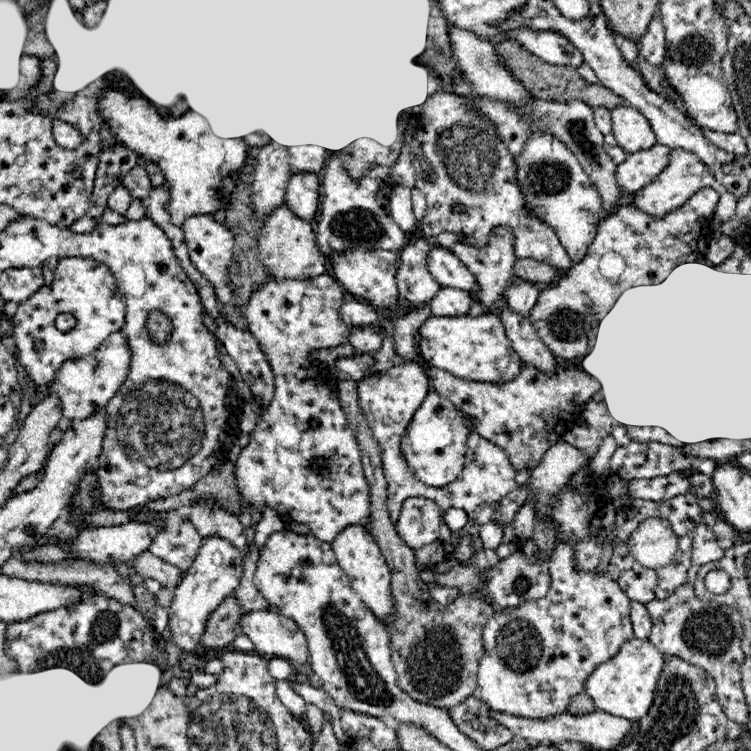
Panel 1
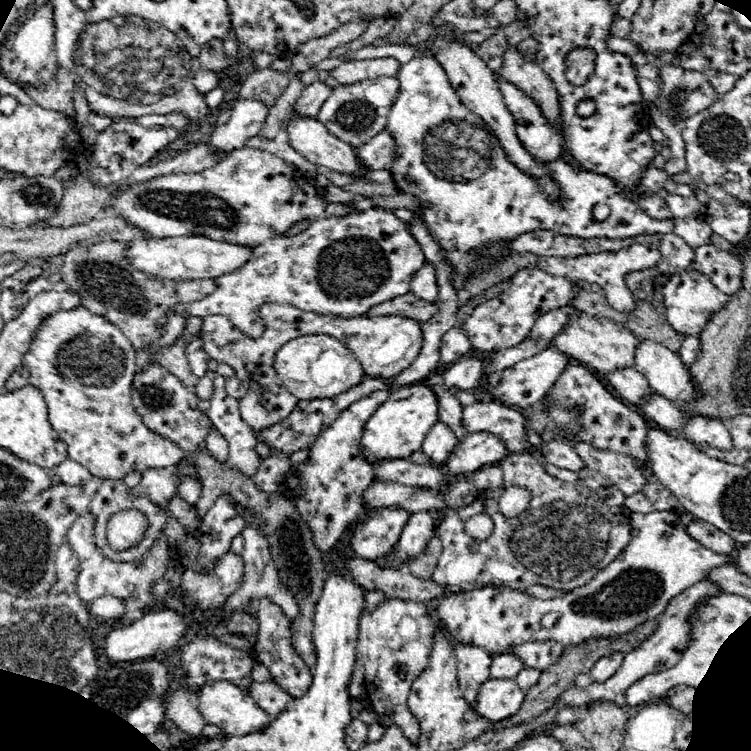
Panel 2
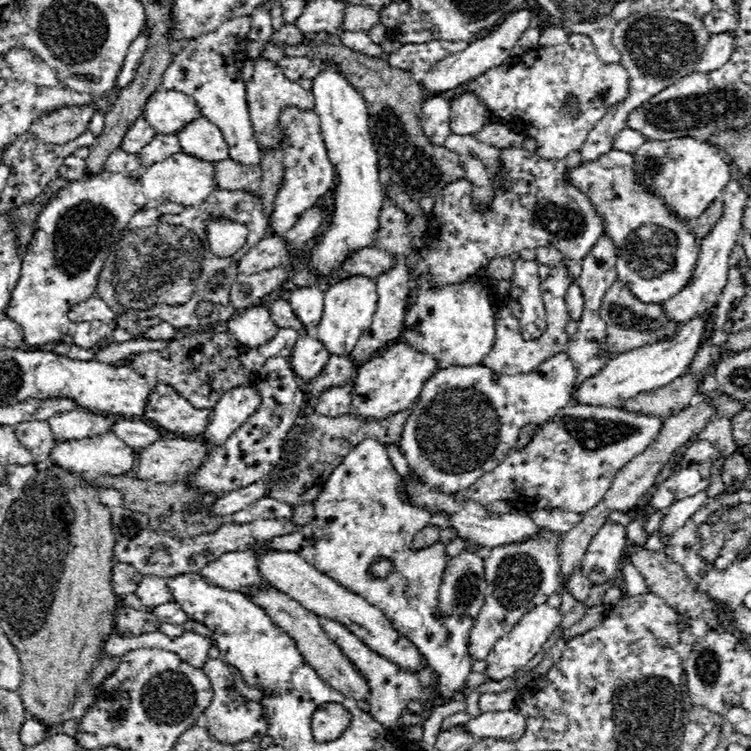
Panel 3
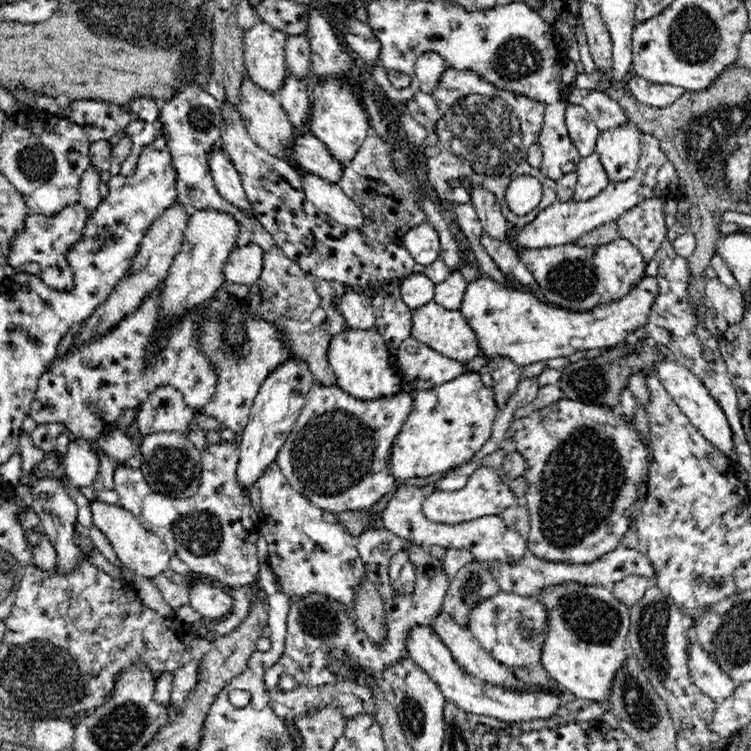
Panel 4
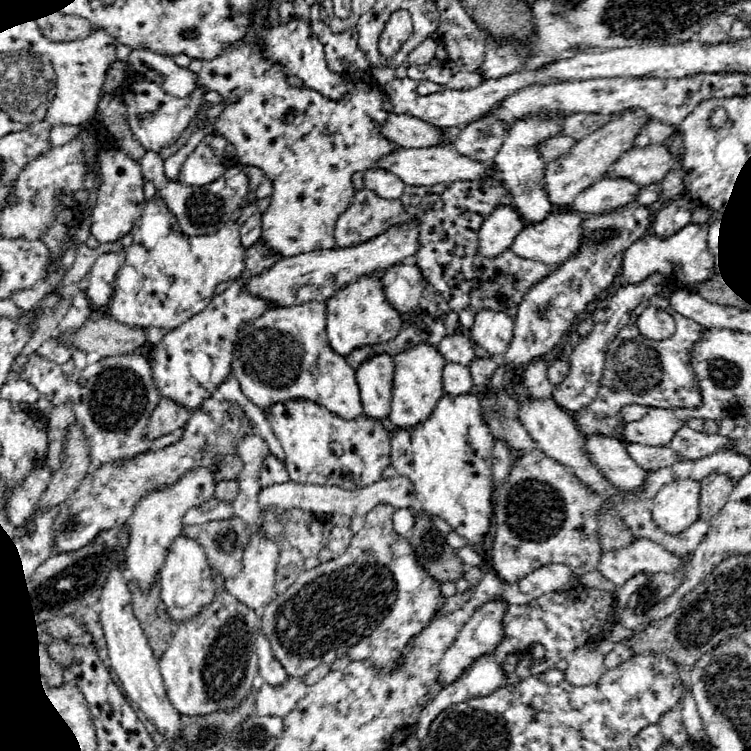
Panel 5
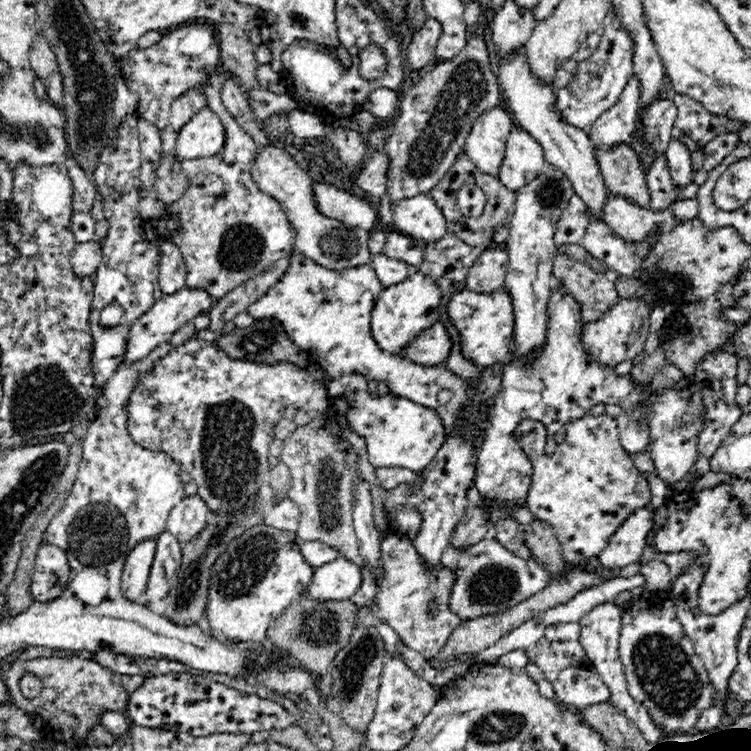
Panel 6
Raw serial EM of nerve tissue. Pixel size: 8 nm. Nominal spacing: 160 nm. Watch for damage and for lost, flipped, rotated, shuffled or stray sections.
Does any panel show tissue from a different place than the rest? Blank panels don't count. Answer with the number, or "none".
none

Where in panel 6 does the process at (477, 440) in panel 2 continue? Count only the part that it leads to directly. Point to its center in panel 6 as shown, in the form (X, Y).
(420, 218)

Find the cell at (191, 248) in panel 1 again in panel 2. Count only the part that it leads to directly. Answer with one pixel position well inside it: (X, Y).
(607, 270)

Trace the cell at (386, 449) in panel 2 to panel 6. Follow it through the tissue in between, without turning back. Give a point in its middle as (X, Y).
(402, 311)

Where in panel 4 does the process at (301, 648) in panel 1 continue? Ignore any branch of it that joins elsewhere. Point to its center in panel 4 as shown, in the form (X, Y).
(210, 600)

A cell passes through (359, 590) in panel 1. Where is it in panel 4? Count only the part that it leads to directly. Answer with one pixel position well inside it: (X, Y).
(422, 645)

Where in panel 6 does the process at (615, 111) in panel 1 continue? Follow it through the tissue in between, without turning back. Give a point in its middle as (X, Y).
(203, 134)

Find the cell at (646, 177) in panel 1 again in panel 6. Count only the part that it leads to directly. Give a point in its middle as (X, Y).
(333, 245)

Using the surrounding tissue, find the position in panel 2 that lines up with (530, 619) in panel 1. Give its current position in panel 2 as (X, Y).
(111, 379)

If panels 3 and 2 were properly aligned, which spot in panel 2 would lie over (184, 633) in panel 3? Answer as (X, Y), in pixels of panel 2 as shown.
(684, 190)

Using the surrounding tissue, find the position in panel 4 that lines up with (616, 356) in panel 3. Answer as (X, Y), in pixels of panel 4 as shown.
(423, 600)

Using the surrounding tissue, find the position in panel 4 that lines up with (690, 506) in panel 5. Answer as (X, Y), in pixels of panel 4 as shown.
(621, 153)

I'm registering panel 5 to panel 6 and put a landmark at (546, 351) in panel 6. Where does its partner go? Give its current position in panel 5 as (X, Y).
(308, 260)

